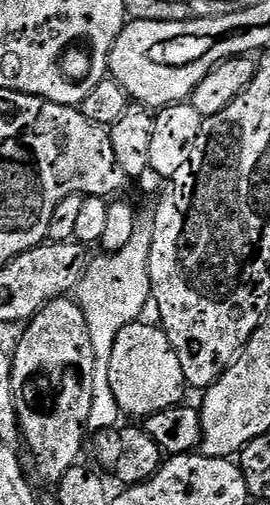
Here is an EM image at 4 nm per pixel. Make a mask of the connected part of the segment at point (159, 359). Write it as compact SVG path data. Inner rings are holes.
M158 326L131 327L121 337L111 366L113 397L131 425L151 425L155 420L188 406L189 388L177 349Z

